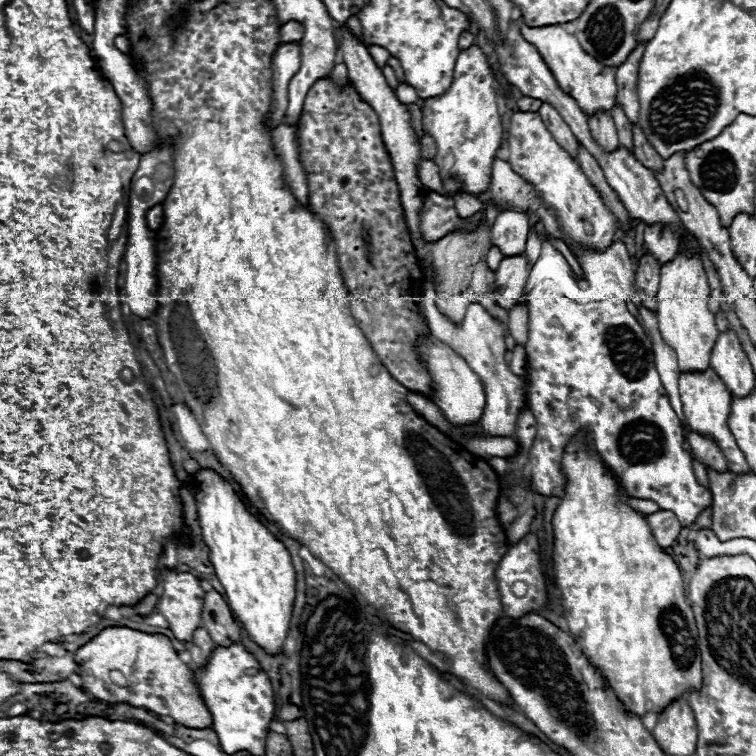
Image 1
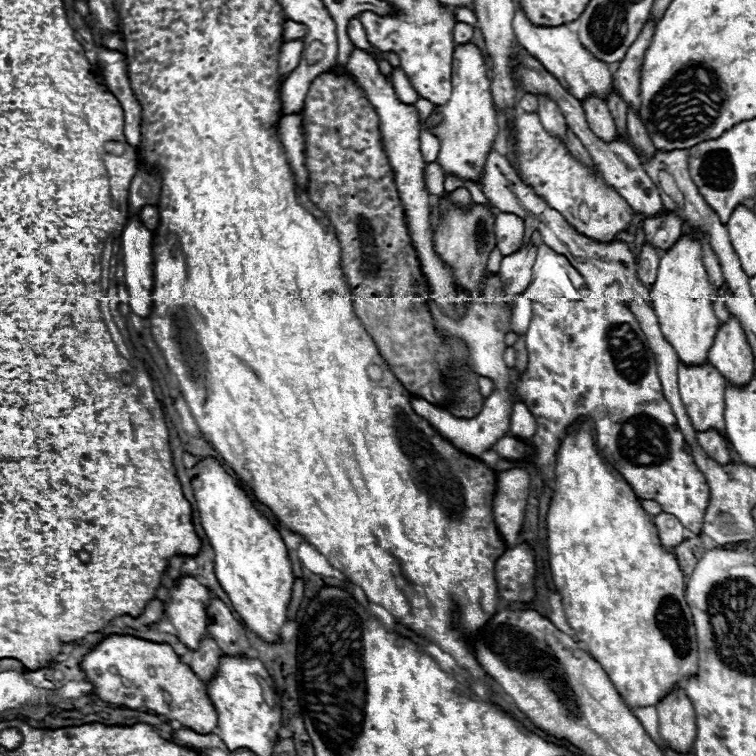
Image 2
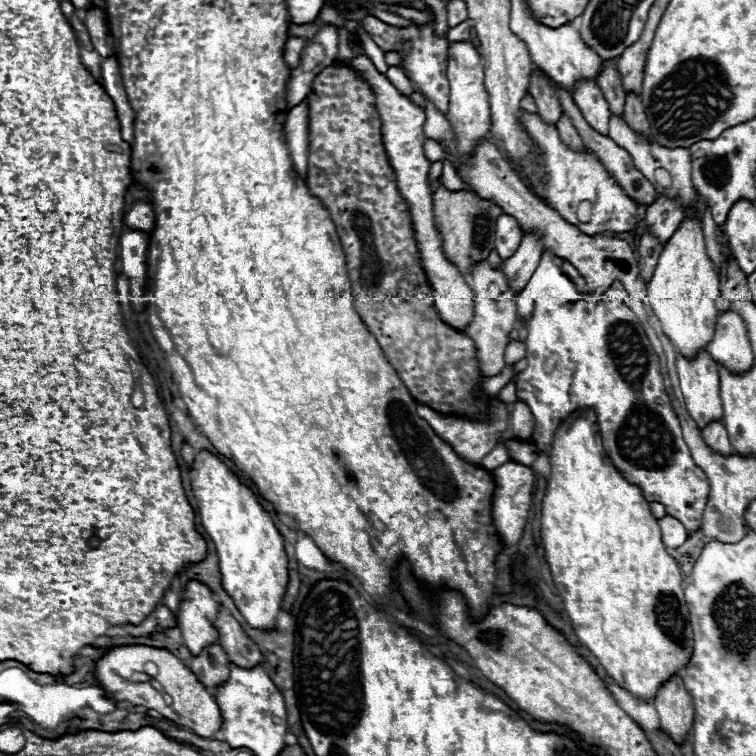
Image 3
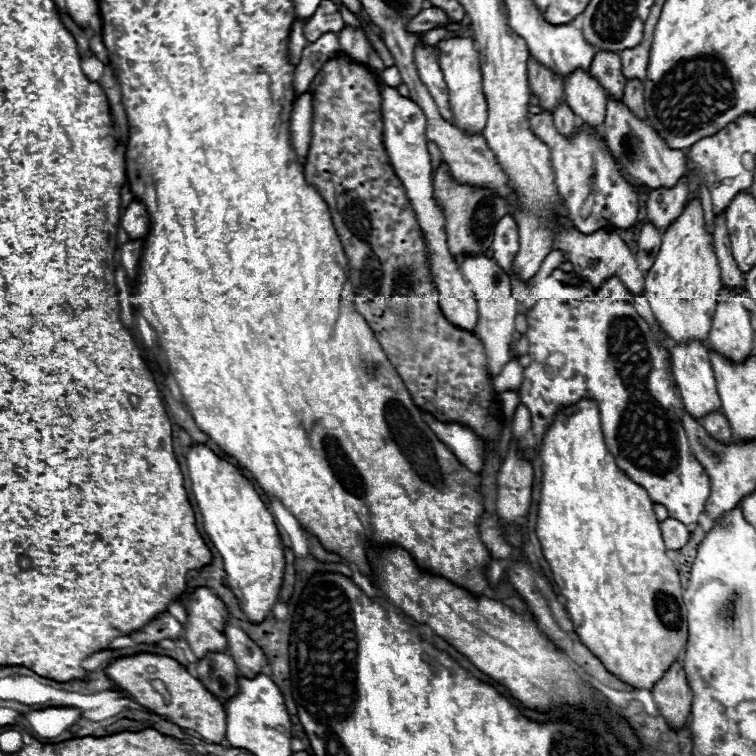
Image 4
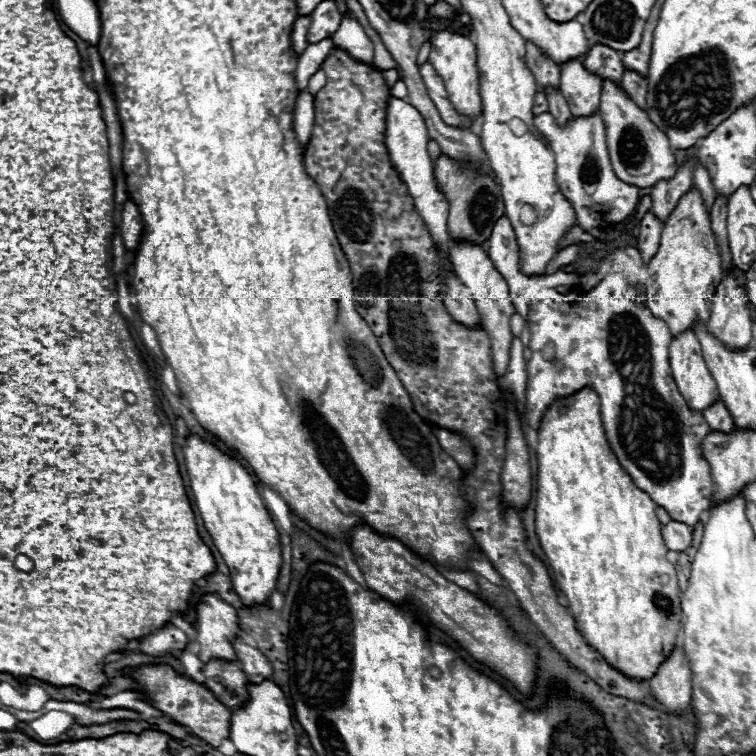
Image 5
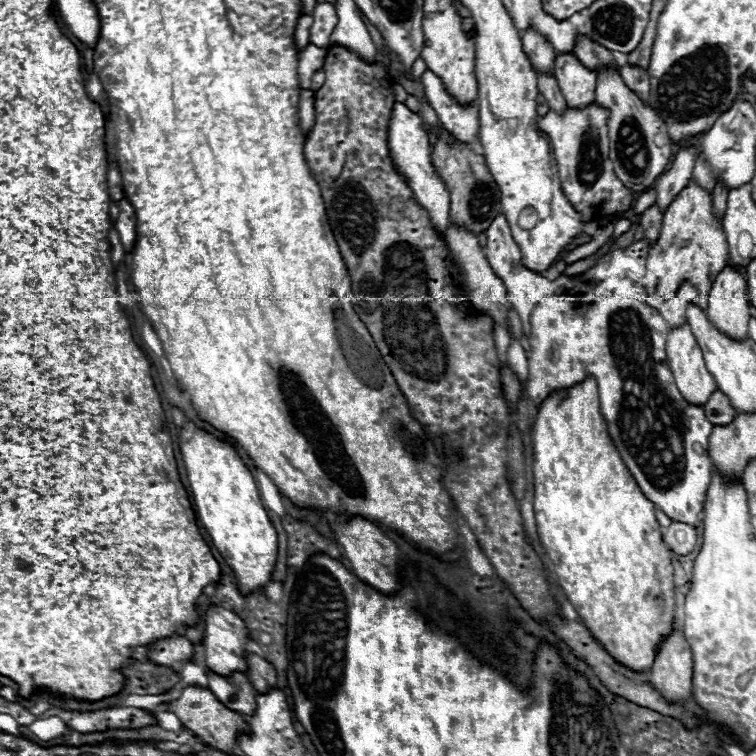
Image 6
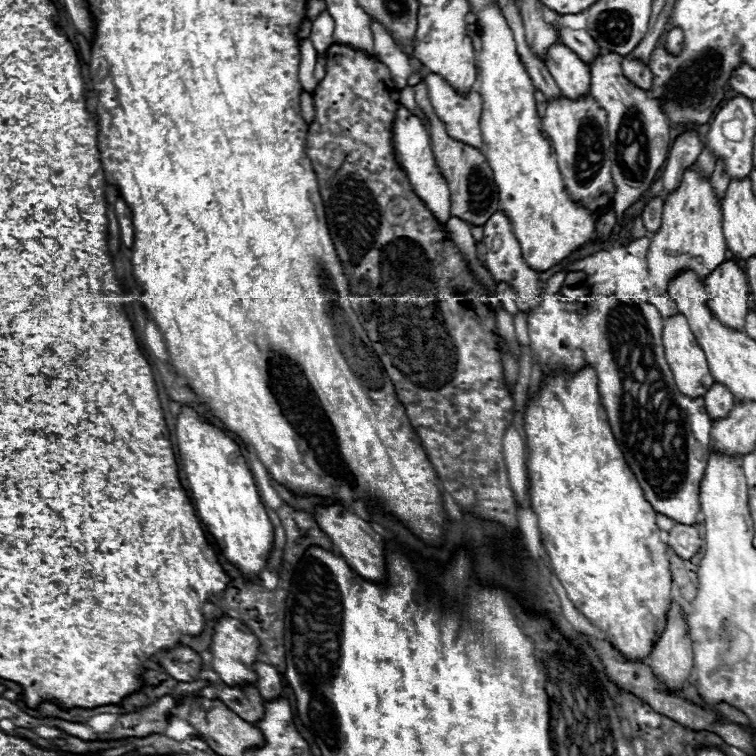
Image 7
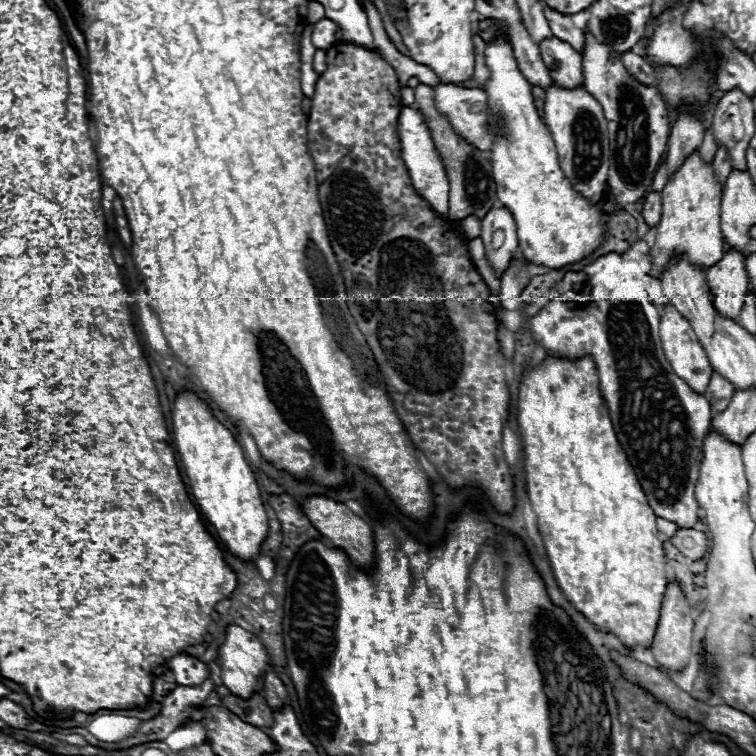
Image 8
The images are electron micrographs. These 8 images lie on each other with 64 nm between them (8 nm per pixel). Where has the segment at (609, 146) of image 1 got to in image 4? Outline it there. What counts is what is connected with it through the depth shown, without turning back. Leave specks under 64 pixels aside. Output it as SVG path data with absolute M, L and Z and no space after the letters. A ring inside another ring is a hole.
M576 70L572 78L564 80L564 94L566 94L566 104L572 108L572 112L578 118L582 118L586 124L594 128L604 126L606 92L596 82L596 78L584 74L584 70Z

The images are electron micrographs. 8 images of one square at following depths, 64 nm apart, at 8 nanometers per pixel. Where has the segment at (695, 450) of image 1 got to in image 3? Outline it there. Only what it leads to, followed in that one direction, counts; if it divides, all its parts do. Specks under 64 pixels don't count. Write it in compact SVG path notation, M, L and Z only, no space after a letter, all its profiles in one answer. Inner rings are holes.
M710 422L704 430L702 430L702 438L704 442L718 454L732 454L732 446L730 446L730 440L728 440L728 432L724 428L722 422Z

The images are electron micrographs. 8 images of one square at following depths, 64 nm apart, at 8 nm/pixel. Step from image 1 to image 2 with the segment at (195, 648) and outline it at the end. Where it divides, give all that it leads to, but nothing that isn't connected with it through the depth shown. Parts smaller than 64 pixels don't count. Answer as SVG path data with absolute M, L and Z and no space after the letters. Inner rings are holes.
M204 636L200 640L198 650L190 650L190 668L204 680L208 682L218 666L218 656L222 650L216 646L216 642L210 636Z

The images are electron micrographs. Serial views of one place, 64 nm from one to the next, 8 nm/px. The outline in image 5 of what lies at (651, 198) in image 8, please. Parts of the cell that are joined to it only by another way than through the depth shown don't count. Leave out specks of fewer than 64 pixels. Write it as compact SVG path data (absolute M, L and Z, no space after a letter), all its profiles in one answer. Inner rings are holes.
M646 212L646 216L640 220L640 236L638 236L638 250L642 254L644 264L648 264L652 256L658 252L660 234L662 234L662 224L650 212Z

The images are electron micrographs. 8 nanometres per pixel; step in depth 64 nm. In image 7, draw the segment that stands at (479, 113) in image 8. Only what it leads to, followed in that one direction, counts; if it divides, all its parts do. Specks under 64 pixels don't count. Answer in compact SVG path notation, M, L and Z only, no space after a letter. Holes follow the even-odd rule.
M426 74L422 82L428 88L428 98L436 116L444 122L448 134L468 146L482 148L480 134L480 114L482 114L482 98L478 92L470 92L468 96L452 90L438 74Z

